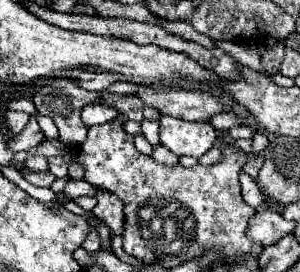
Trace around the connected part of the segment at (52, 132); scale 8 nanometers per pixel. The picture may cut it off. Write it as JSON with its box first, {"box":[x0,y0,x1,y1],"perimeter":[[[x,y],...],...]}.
{"box":[36,114,59,139],"perimeter":[[[38,114],[36,119],[46,139],[55,139],[59,137],[58,128],[50,117]]]}

